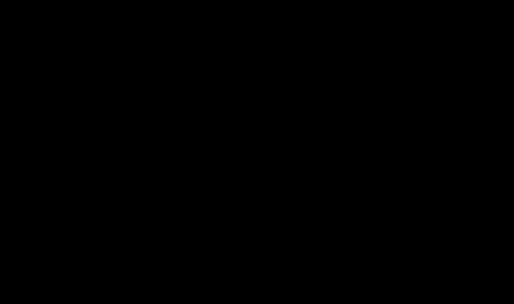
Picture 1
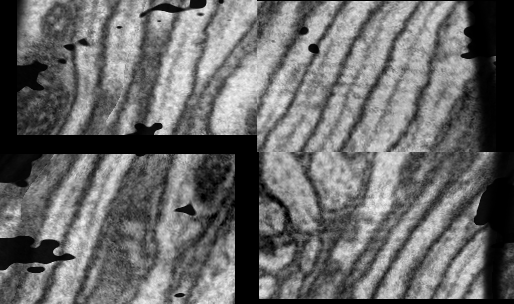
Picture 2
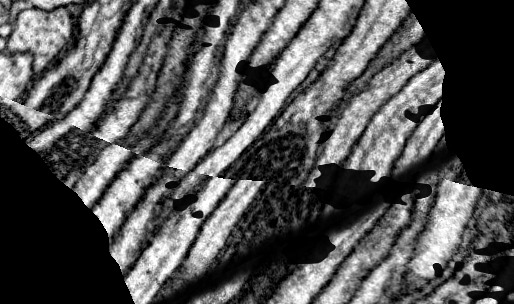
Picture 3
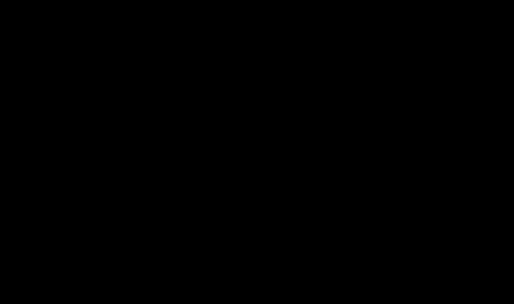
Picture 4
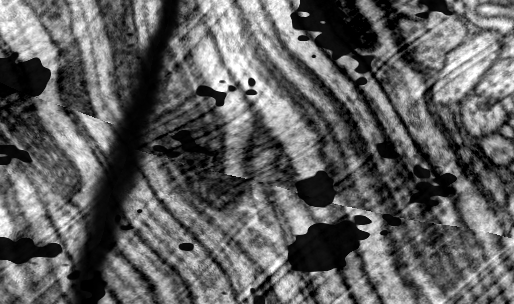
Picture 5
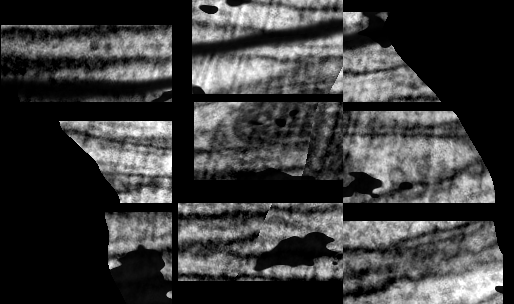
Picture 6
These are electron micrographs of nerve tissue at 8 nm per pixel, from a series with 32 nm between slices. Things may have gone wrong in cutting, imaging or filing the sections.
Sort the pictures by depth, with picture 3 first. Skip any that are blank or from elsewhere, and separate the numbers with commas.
3, 5, 6, 2

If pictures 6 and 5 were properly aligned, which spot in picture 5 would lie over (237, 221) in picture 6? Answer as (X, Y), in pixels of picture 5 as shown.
(134, 236)

